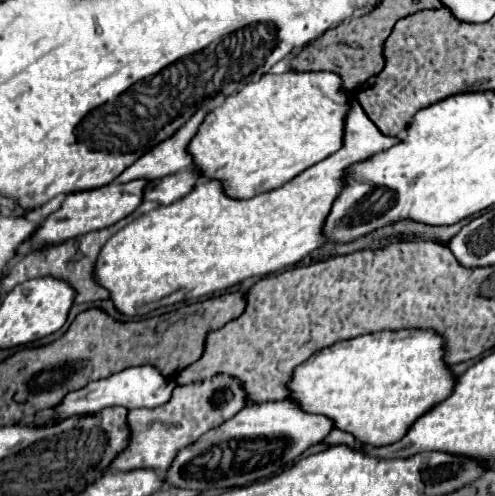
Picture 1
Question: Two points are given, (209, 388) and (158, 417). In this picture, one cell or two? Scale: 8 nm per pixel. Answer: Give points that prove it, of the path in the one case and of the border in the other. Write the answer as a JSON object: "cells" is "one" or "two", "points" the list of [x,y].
{"cells":"one","points":[[177,403],[174,420]]}

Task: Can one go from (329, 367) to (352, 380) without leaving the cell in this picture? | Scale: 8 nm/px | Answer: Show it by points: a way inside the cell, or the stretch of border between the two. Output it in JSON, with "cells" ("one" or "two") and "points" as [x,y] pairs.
{"cells":"one","points":[[341,374]]}

